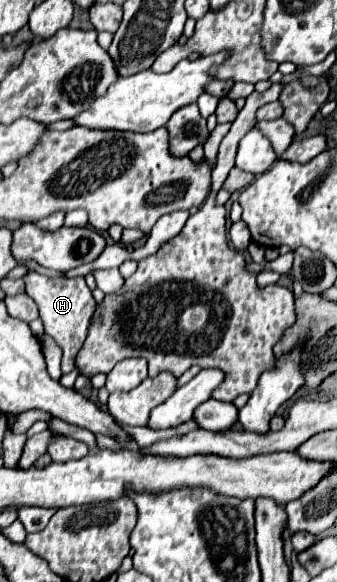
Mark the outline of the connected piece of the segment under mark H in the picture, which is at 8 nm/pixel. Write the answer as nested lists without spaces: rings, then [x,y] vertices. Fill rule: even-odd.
[[[29,271],[25,277],[25,293],[37,303],[41,321],[45,325],[45,333],[57,341],[57,345],[63,349],[63,361],[61,361],[61,371],[71,373],[75,369],[75,357],[81,351],[91,319],[95,315],[97,303],[91,295],[91,289],[85,283],[85,277],[75,277],[75,279],[47,279],[41,277],[35,271]]]

